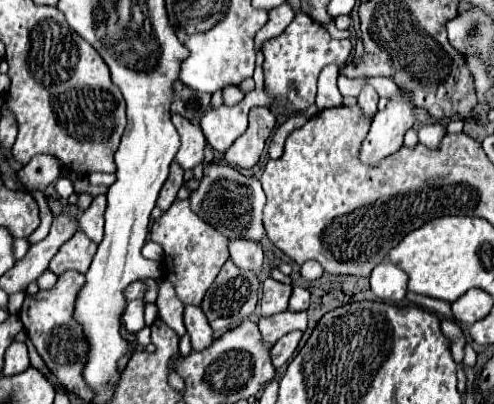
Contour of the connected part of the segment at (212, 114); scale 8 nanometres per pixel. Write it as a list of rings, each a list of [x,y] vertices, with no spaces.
[[[262,49],[256,53],[256,66],[252,79],[255,81],[254,91],[247,92],[240,103],[234,107],[212,107],[200,119],[200,129],[204,131],[210,147],[214,151],[224,153],[248,127],[248,111],[255,106],[269,107],[272,98],[264,91],[264,75],[262,64],[264,56]]]

